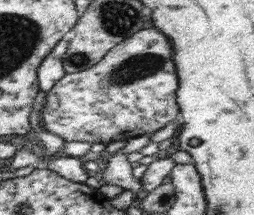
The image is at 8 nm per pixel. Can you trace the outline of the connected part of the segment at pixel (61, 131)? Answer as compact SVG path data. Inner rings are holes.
M145 28L118 43L96 65L81 72L67 73L46 93L42 117L44 129L66 141L103 143L127 140L144 133L153 133L169 121L178 119L175 91L177 75L171 60L170 40L155 28Z

